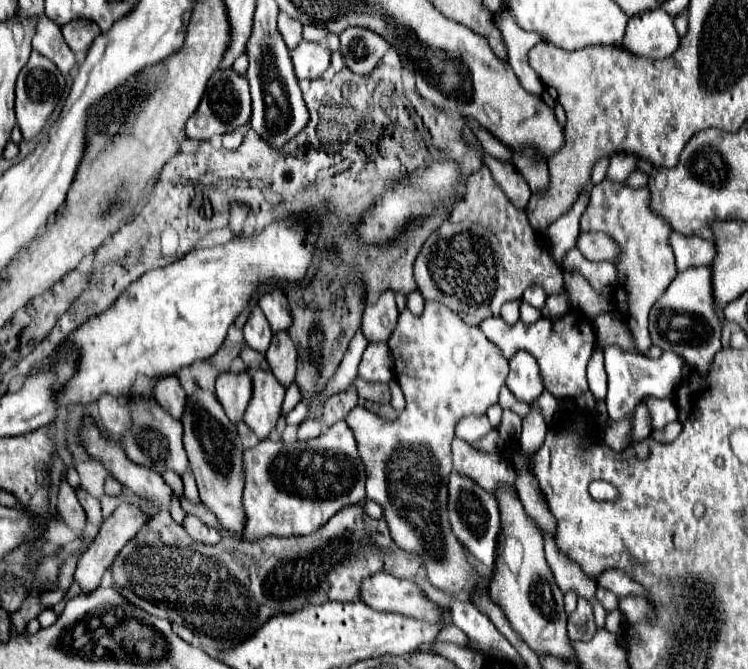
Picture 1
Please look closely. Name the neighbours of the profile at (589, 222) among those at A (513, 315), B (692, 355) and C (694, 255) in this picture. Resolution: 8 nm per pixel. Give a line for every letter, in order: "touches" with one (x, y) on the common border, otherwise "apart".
A: apart
B: touches (653, 304)
C: touches (672, 251)

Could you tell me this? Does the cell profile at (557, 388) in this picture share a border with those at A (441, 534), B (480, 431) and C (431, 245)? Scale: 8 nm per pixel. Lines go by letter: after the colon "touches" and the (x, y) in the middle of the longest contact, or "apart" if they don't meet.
A: touches (492, 342)
B: apart
C: touches (488, 317)

